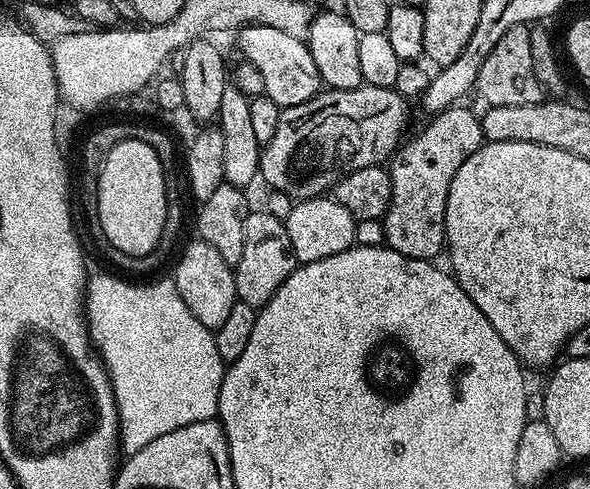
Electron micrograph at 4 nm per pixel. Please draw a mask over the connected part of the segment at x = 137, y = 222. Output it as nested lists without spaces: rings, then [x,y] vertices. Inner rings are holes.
[[[121,141],[102,163],[102,168],[97,172],[98,179],[98,213],[100,225],[103,227],[103,236],[120,249],[121,252],[140,257],[152,253],[158,247],[161,230],[164,229],[165,219],[165,187],[164,169],[161,168],[160,157],[151,145],[143,141]]]

